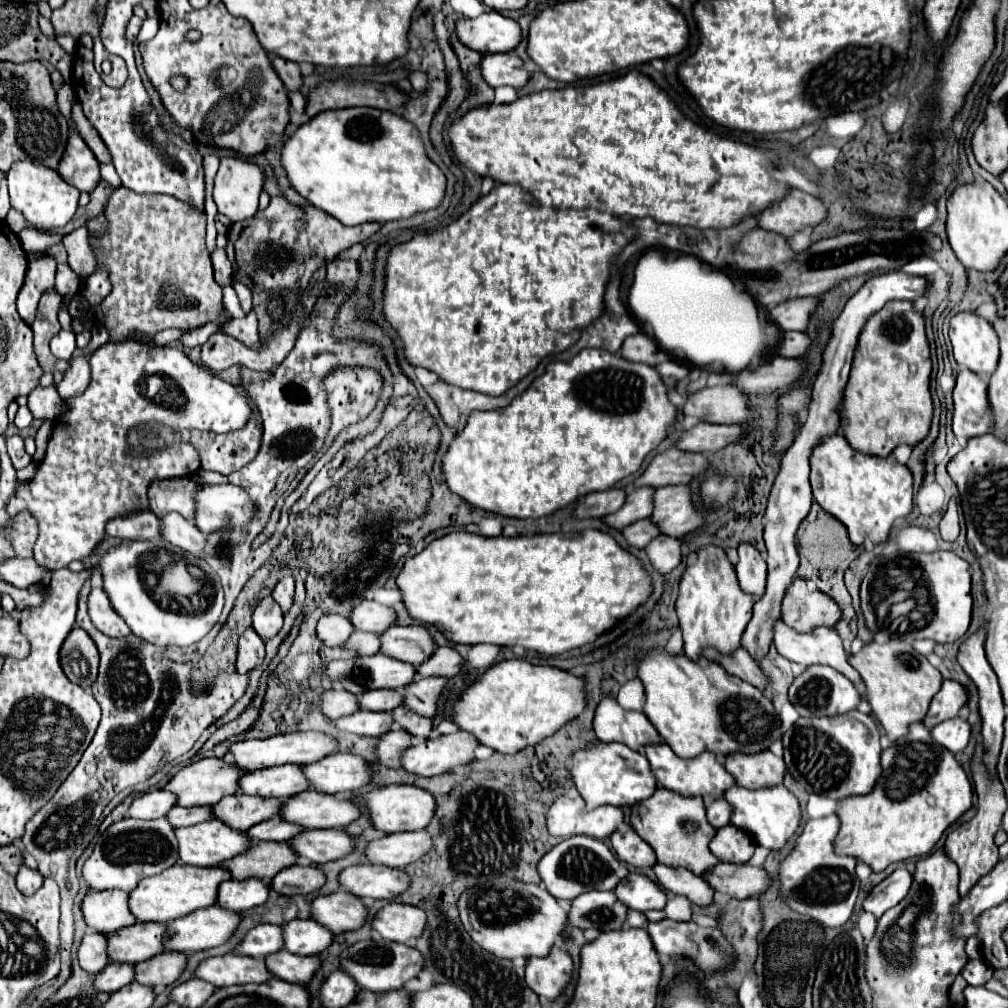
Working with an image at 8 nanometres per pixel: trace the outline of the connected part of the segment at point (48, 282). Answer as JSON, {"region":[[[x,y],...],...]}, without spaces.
{"region":[[[47,254],[41,260],[29,262],[25,284],[17,298],[17,310],[27,324],[33,324],[41,294],[55,286],[55,266],[57,266],[57,262],[51,254]]]}

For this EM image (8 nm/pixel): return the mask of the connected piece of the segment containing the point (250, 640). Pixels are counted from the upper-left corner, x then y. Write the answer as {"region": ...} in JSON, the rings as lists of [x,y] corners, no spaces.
{"region":[[[251,628],[245,630],[245,634],[239,640],[239,654],[237,654],[237,672],[247,674],[253,668],[257,668],[265,658],[265,644],[261,638],[257,638],[257,632]]]}

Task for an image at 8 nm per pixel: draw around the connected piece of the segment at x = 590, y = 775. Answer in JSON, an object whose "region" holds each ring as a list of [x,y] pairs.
{"region":[[[595,742],[587,750],[579,750],[571,758],[571,776],[575,786],[589,808],[599,808],[605,804],[613,806],[633,806],[643,802],[657,790],[657,778],[651,772],[649,760],[641,752],[633,752],[625,744],[605,744]]]}

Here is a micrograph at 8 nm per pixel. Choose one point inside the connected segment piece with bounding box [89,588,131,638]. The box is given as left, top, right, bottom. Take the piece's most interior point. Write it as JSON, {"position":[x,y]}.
{"position":[104,617]}

